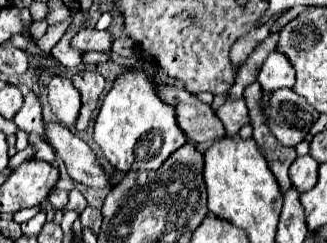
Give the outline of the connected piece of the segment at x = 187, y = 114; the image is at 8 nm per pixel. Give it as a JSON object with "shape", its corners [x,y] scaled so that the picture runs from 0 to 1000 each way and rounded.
{"shape":[[[483,333],[477,383],[502,424],[532,440],[538,506],[575,580],[661,580],[691,556],[648,440],[618,424],[599,391],[563,374],[563,358],[520,358]]]}

